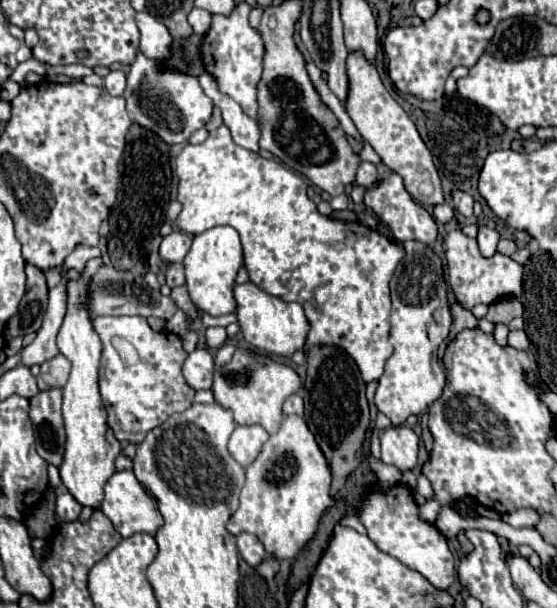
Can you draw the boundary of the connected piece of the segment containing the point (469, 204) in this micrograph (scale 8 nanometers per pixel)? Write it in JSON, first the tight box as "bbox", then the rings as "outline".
{"bbox":[453,192,473,218],"outline":[[[455,192],[453,200],[455,200],[455,210],[459,210],[459,214],[463,214],[465,218],[473,216],[473,198],[467,192]]]}

